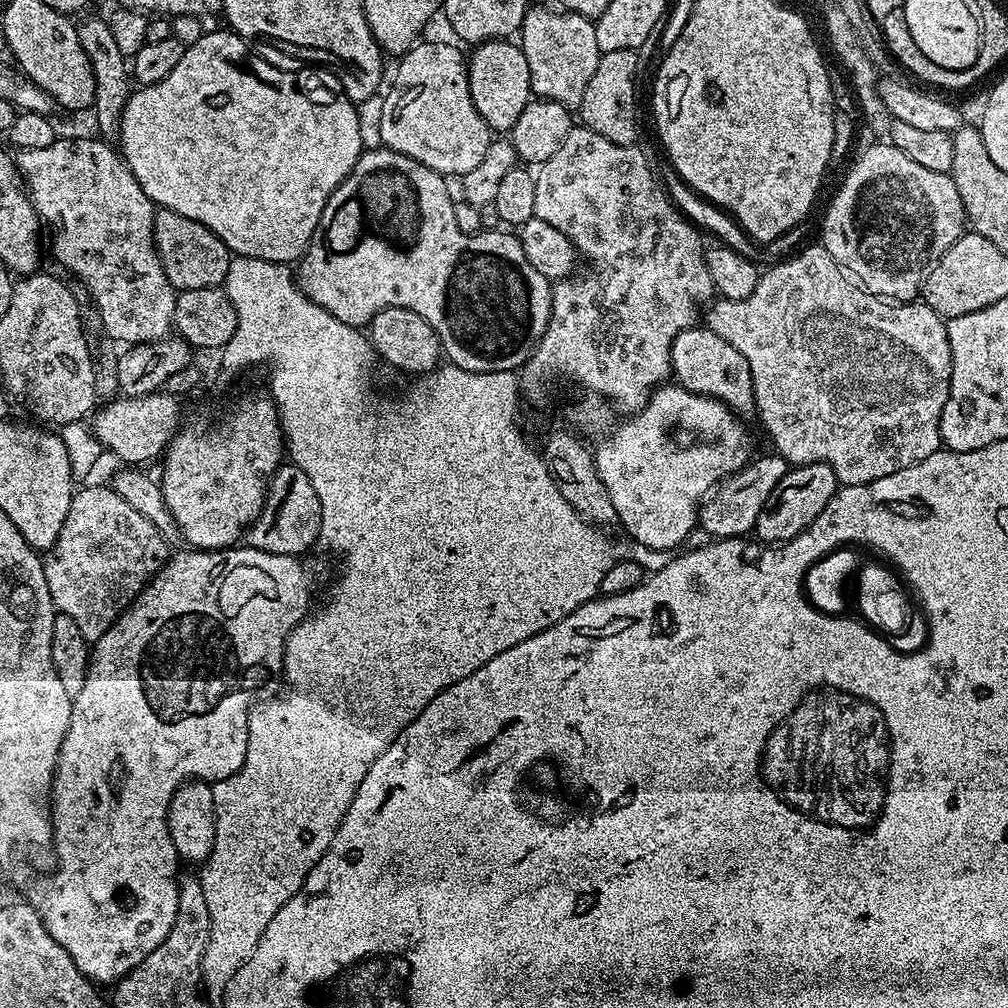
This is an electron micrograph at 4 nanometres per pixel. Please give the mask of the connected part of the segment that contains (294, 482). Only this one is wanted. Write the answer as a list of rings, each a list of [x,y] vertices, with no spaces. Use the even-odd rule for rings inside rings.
[[[291,462],[281,463],[268,484],[268,493],[264,496],[264,505],[246,533],[247,547],[257,548],[270,554],[299,557],[312,543],[320,540],[322,526],[322,506],[310,478],[298,465]]]

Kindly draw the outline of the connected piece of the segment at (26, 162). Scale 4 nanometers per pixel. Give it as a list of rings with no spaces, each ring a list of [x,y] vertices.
[[[58,138],[42,150],[19,149],[15,153],[16,169],[28,189],[41,221],[52,231],[52,252],[68,272],[73,272],[88,287],[104,332],[120,346],[149,344],[165,339],[173,331],[177,289],[162,270],[154,242],[156,208],[146,198],[119,151],[103,139],[64,140]]]

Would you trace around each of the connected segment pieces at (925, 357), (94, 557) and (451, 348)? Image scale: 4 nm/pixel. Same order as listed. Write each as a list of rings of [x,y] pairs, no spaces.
[[[808,248],[772,269],[761,271],[758,286],[754,286],[754,294],[741,300],[725,300],[716,298],[707,305],[706,326],[718,334],[750,366],[752,385],[756,406],[755,415],[760,415],[768,436],[777,453],[788,461],[789,465],[822,462],[834,470],[837,481],[841,485],[865,484],[874,482],[874,478],[886,478],[886,474],[895,474],[898,470],[906,470],[906,466],[914,466],[914,462],[922,462],[922,458],[930,458],[930,454],[941,451],[940,419],[942,406],[946,406],[950,394],[950,378],[952,377],[952,359],[950,358],[950,338],[944,317],[938,315],[923,302],[889,302],[868,291],[847,268],[843,268],[832,257],[831,251],[825,248]]]
[[[86,486],[77,487],[73,492],[70,508],[66,513],[66,520],[62,523],[61,533],[58,534],[57,541],[54,542],[52,548],[46,552],[43,562],[44,573],[46,574],[46,586],[50,586],[50,598],[57,613],[62,616],[69,616],[77,624],[78,630],[82,630],[82,638],[94,642],[98,638],[102,638],[102,634],[106,634],[106,630],[110,630],[113,622],[135,602],[136,595],[144,589],[145,584],[150,583],[158,575],[161,568],[168,563],[170,559],[170,551],[168,552],[170,544],[169,541],[164,539],[164,535],[154,526],[154,522],[150,522],[150,518],[142,518],[142,514],[138,514],[138,510],[134,510],[134,506],[130,506],[130,502],[126,502],[126,498],[119,496],[111,486],[104,486],[104,488],[82,487]]]
[[[369,147],[360,153],[358,162],[354,162],[354,170],[350,170],[348,177],[328,196],[326,206],[322,210],[322,218],[310,238],[308,248],[298,261],[294,272],[294,280],[301,292],[306,294],[322,310],[326,310],[338,318],[338,322],[348,324],[351,328],[363,329],[372,323],[372,319],[379,312],[387,308],[405,308],[414,310],[426,322],[430,322],[432,329],[438,334],[443,355],[462,370],[471,372],[516,372],[523,369],[524,363],[532,357],[536,343],[542,338],[552,313],[553,285],[534,266],[530,266],[530,258],[526,258],[526,250],[522,250],[519,235],[508,230],[481,230],[474,234],[462,234],[458,230],[458,222],[454,222],[454,197],[448,193],[449,181],[440,173],[422,166],[414,158],[406,154],[398,154],[386,147]]]

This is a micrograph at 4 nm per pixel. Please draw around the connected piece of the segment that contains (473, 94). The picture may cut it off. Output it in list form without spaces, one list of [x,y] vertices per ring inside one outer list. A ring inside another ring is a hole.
[[[487,40],[484,44],[475,45],[467,57],[468,81],[470,82],[470,98],[474,98],[474,106],[478,114],[491,128],[493,133],[511,133],[514,122],[518,122],[522,110],[526,110],[528,101],[533,99],[532,87],[530,86],[530,66],[526,66],[526,54],[521,50],[519,43],[507,40]]]

